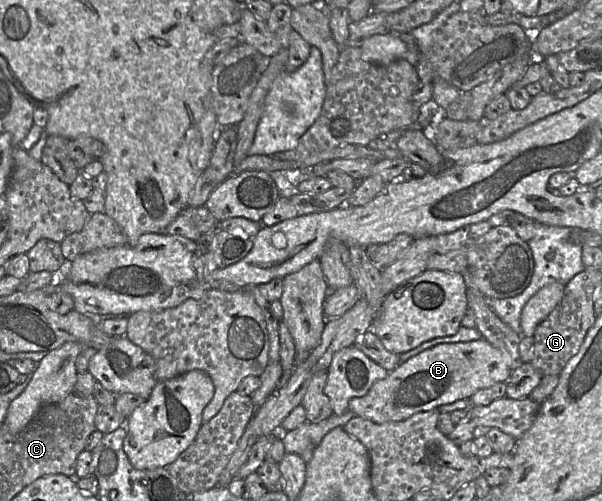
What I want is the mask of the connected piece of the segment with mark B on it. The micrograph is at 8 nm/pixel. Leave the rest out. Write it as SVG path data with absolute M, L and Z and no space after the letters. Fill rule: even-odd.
M485 339L439 344L401 362L386 378L376 381L365 396L352 398L348 410L378 424L402 421L441 405L469 400L478 390L506 382L511 372L502 353Z

